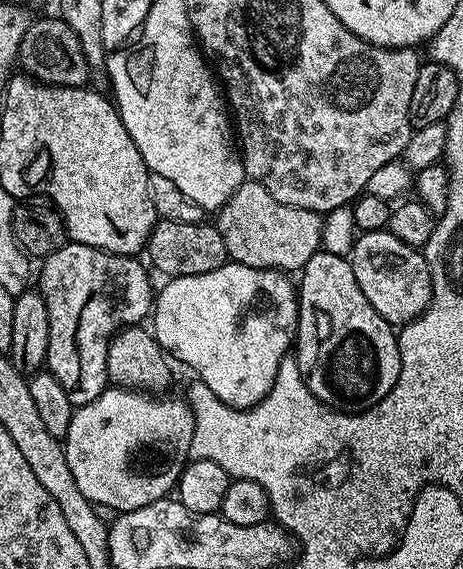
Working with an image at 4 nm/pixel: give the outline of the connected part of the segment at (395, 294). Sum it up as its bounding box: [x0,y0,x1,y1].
[350,232,432,326]

